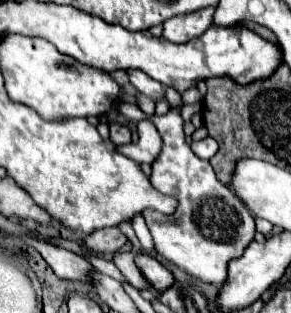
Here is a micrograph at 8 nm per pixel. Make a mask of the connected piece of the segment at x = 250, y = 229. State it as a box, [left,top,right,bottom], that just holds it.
[117,102,257,285]

